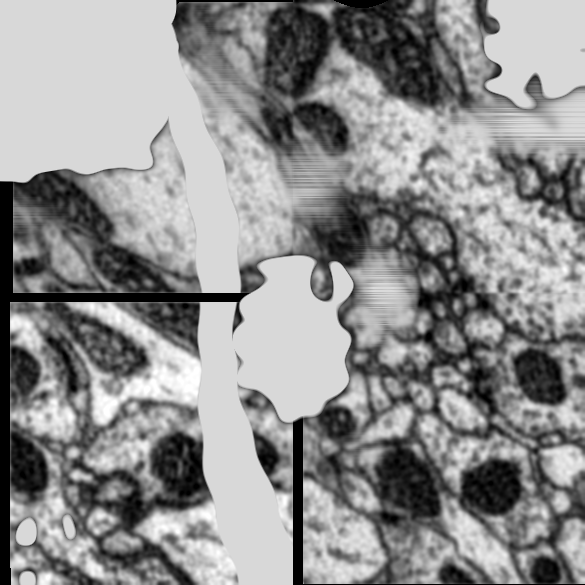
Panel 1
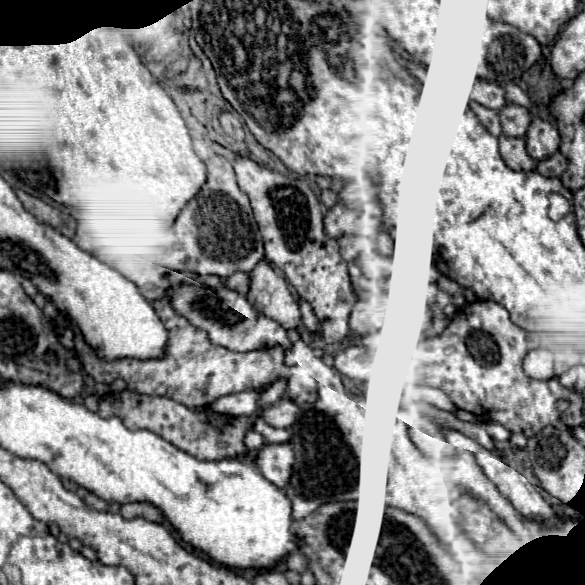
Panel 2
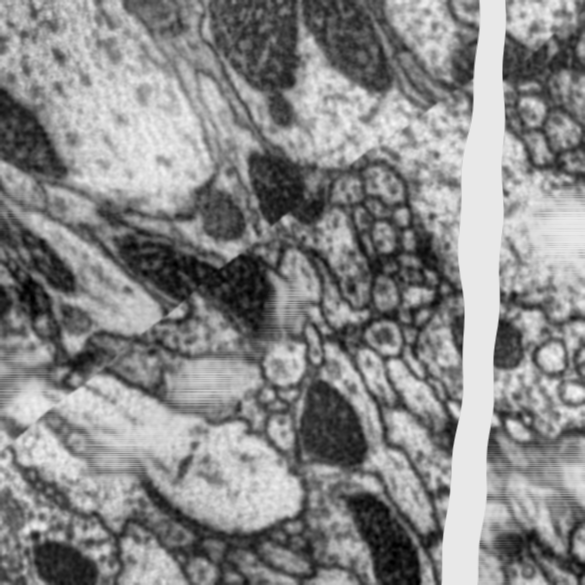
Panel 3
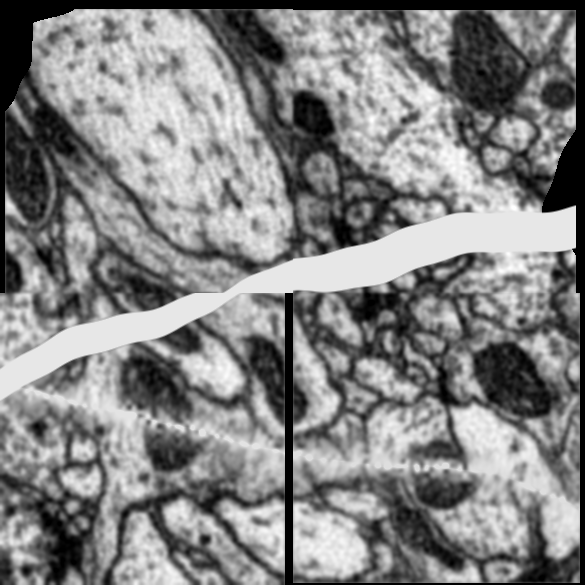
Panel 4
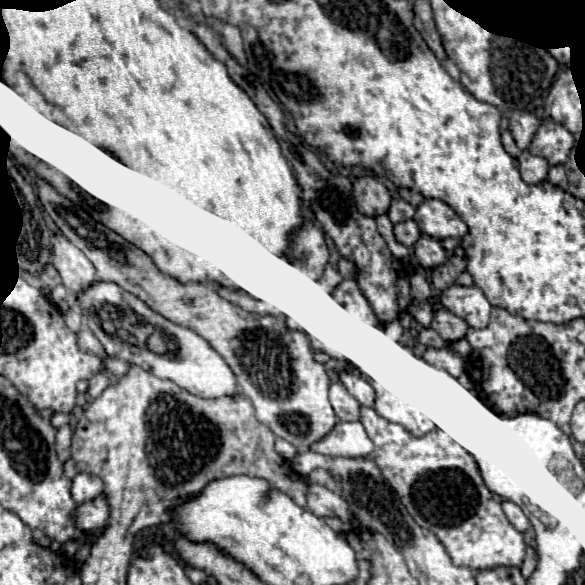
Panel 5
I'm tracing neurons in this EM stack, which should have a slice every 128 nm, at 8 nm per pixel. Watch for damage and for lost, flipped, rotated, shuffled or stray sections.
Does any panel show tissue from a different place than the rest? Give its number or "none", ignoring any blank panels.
none

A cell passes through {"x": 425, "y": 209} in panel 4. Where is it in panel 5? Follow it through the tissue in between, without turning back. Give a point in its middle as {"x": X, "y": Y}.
{"x": 438, "y": 220}

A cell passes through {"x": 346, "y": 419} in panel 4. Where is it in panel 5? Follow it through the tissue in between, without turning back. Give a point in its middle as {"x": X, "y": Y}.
{"x": 349, "y": 438}

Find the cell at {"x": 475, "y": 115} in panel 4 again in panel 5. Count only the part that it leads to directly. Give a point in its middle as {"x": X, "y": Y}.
{"x": 523, "y": 126}

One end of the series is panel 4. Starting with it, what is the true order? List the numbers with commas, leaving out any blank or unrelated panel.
4, 5, 1, 3, 2

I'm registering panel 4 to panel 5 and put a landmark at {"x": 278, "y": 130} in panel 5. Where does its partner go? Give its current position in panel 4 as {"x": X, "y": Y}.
{"x": 258, "y": 106}

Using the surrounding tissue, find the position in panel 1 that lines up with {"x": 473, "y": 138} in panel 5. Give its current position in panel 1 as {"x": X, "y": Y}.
{"x": 470, "y": 155}

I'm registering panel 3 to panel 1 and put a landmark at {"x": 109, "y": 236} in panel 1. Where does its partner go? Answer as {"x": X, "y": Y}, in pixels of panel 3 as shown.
{"x": 66, "y": 176}

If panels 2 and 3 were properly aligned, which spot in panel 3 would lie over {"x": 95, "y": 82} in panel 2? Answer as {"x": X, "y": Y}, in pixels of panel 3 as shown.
{"x": 94, "y": 62}

